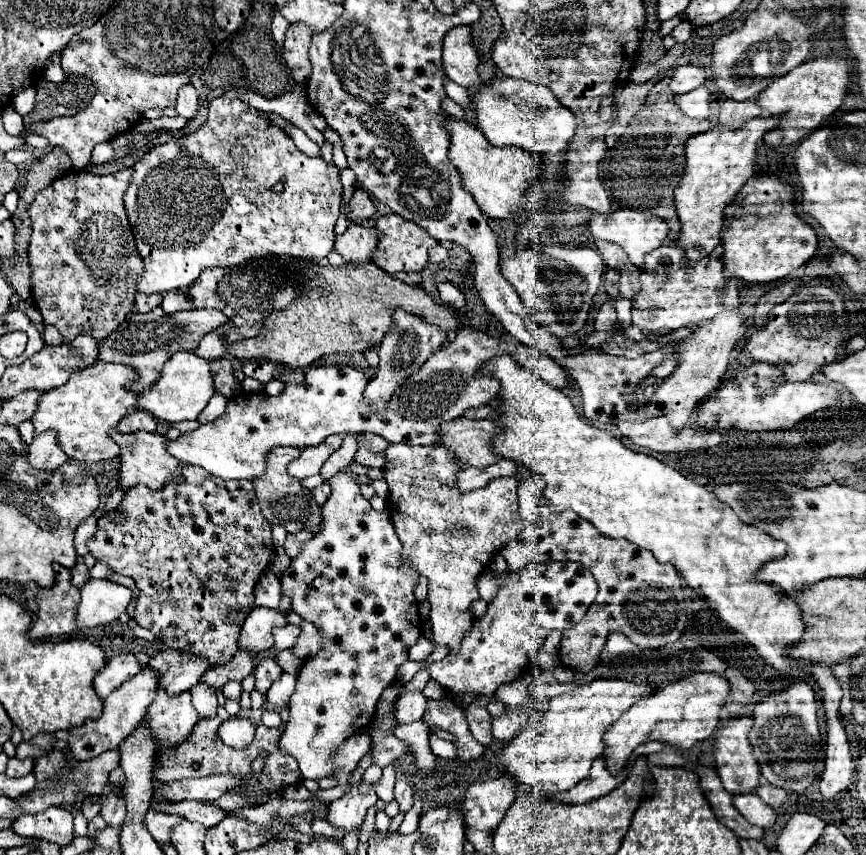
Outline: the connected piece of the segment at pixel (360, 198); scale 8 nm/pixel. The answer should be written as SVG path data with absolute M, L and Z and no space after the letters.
M354 190L352 198L348 200L346 208L344 208L344 216L350 224L362 224L366 222L368 218L372 218L376 214L376 206L372 204L368 192L364 190Z

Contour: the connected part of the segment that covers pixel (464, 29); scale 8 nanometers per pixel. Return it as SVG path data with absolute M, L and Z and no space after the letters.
M460 25L450 29L443 44L444 70L446 76L468 88L480 88L482 78L478 76L478 54L472 46L471 30L468 25Z

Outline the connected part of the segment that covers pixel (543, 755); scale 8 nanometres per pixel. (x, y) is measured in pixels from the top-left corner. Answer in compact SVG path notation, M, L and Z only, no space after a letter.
M600 678L592 684L576 686L572 692L550 700L550 710L540 722L530 722L500 754L498 764L506 766L508 774L536 792L558 794L566 792L586 774L592 762L604 752L604 734L634 702L648 698L656 688L644 682L630 682L622 678Z

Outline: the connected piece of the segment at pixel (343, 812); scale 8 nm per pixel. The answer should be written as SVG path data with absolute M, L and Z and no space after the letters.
M360 780L342 798L328 806L328 822L332 826L342 828L344 834L348 834L350 830L362 824L366 810L374 806L376 800L376 784Z

